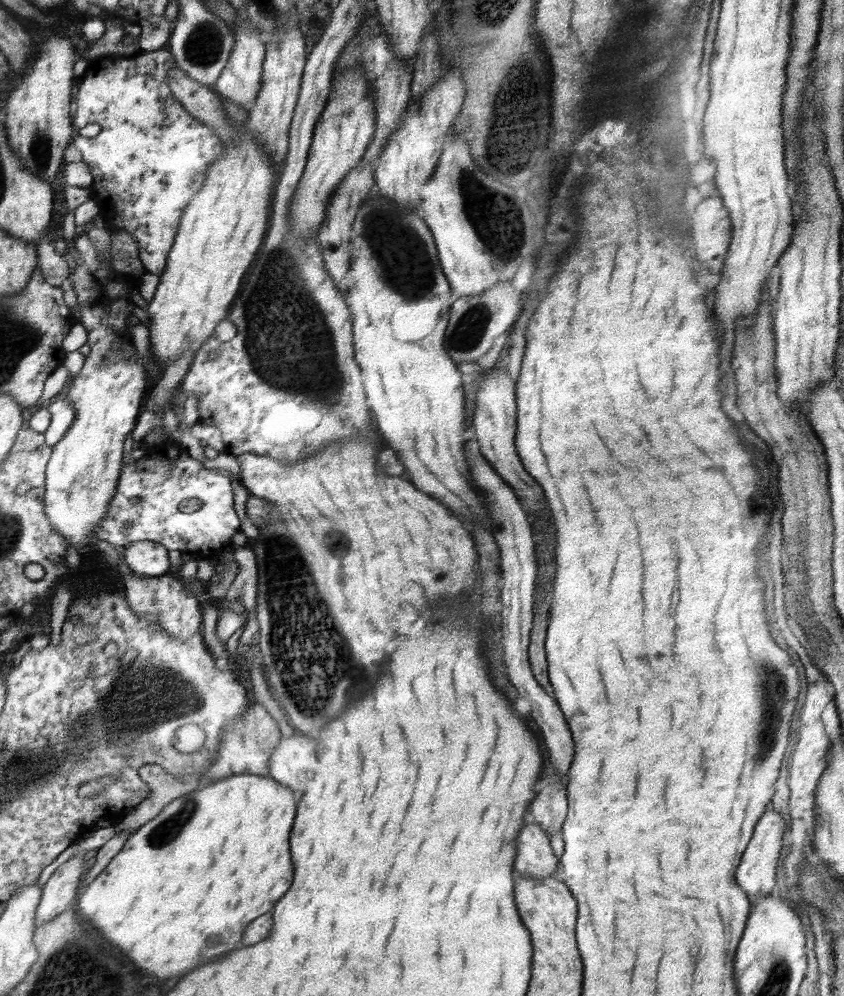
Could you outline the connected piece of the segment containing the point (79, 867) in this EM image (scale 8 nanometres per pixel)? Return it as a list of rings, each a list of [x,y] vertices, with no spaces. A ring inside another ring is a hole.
[[[78,853],[56,868],[44,884],[40,906],[37,908],[36,925],[42,925],[65,912],[73,903],[84,872],[85,853]]]

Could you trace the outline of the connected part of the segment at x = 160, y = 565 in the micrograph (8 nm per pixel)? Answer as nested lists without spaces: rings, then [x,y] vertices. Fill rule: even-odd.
[[[154,541],[132,543],[121,549],[125,564],[133,572],[153,577],[168,573],[171,566],[168,552],[165,546]]]

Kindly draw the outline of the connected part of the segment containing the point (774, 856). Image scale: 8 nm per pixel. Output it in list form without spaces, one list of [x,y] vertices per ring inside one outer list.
[[[769,803],[766,806],[766,812],[762,814],[760,820],[756,823],[750,842],[742,855],[742,859],[740,859],[738,868],[736,868],[736,882],[742,888],[744,894],[748,896],[751,910],[758,900],[762,900],[764,896],[771,894],[771,890],[775,885],[776,864],[782,848],[782,840],[785,833],[784,828],[786,828],[784,819],[774,810],[772,803]]]

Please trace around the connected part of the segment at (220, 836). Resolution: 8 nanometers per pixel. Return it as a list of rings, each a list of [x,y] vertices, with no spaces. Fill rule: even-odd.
[[[244,773],[214,781],[214,783],[210,783],[210,786],[206,786],[198,792],[196,790],[170,801],[154,819],[140,826],[138,832],[132,833],[124,843],[122,850],[112,858],[108,866],[96,876],[96,879],[84,888],[84,893],[77,902],[79,916],[82,920],[91,926],[96,926],[104,934],[106,940],[110,940],[112,944],[116,944],[124,952],[128,952],[136,960],[134,962],[136,968],[140,968],[146,974],[154,974],[158,978],[184,976],[186,972],[182,972],[182,970],[192,970],[204,962],[216,960],[218,956],[234,950],[236,944],[242,940],[246,926],[258,916],[268,912],[284,896],[284,892],[291,888],[294,876],[294,864],[292,864],[292,853],[290,852],[290,832],[292,832],[297,807],[294,791],[290,787],[278,783],[269,774]]]

